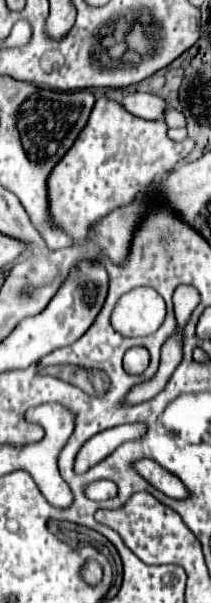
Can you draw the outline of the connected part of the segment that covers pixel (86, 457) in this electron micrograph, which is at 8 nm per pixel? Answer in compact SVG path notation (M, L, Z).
M143 422L123 424L123 426L115 426L115 428L95 434L79 450L79 454L75 458L75 472L85 474L91 466L95 466L103 458L107 458L119 444L123 444L127 440L141 440L145 434L147 434L147 426Z

